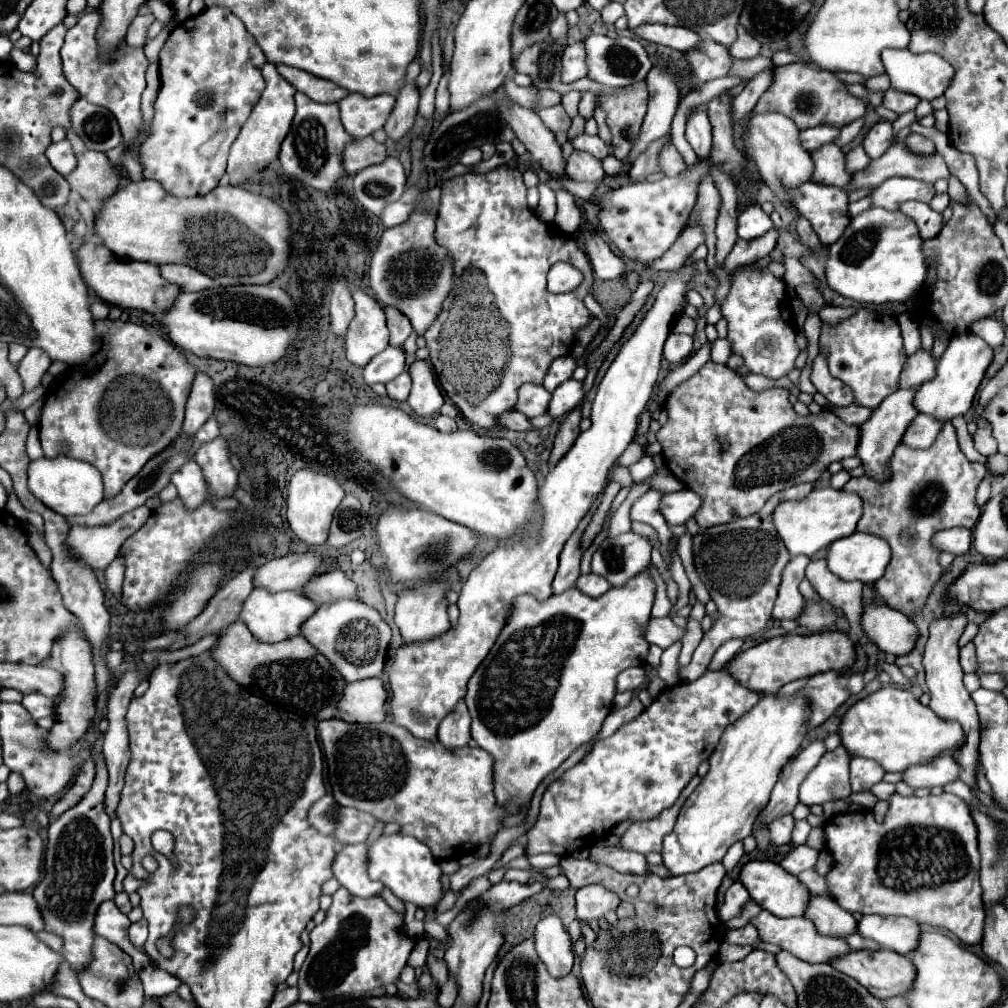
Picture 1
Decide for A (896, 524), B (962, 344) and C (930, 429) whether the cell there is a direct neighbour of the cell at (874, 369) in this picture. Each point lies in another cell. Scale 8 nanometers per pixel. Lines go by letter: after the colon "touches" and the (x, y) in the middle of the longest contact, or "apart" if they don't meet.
A: apart
B: apart
C: apart

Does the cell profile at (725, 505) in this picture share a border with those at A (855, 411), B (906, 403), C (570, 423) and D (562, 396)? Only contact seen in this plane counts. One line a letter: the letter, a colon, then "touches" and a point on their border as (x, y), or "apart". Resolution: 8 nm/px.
A: touches (841, 419)
B: touches (858, 440)
C: apart
D: apart

